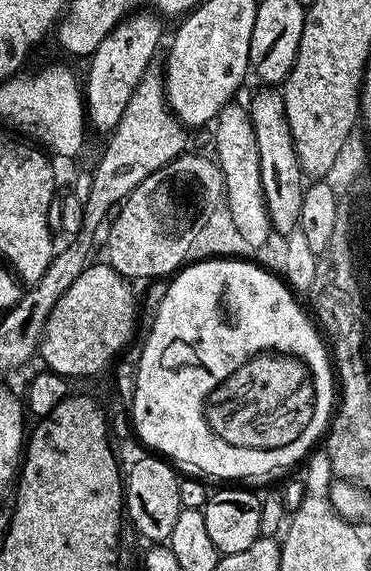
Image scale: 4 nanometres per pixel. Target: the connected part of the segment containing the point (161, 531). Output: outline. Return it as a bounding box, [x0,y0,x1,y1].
[123,454,182,542]

